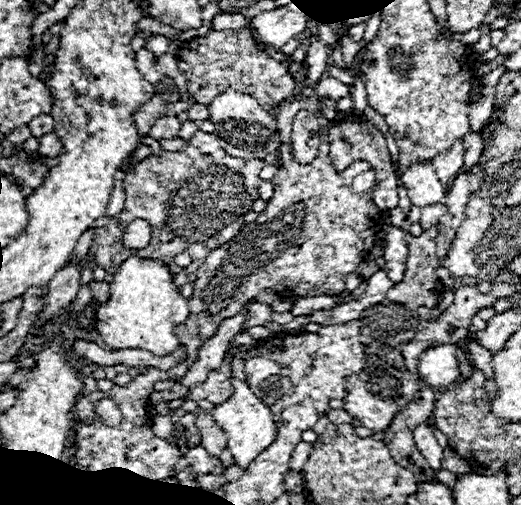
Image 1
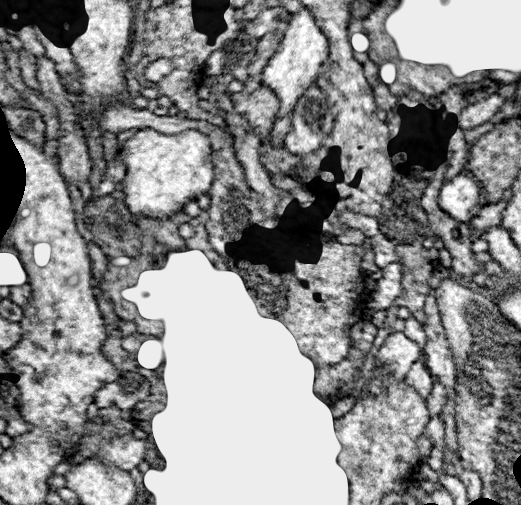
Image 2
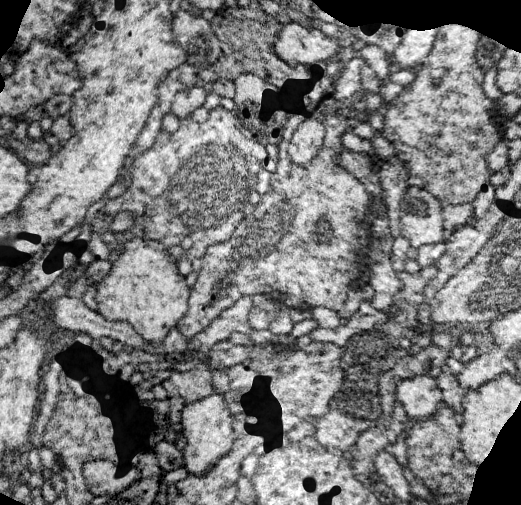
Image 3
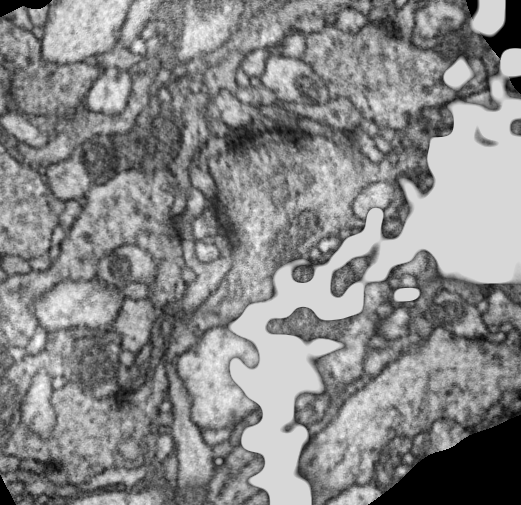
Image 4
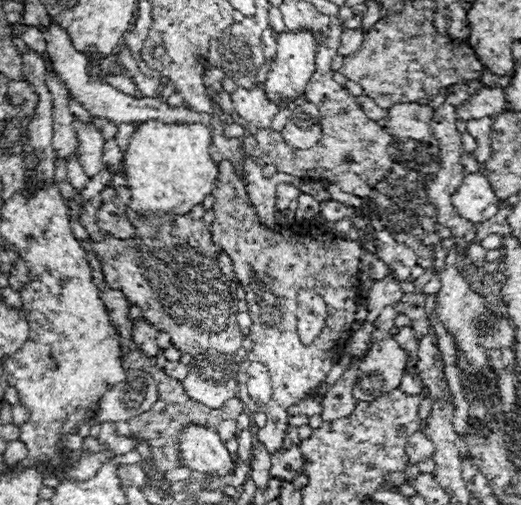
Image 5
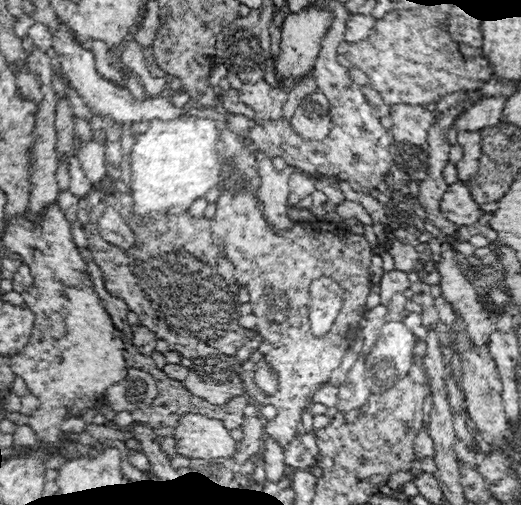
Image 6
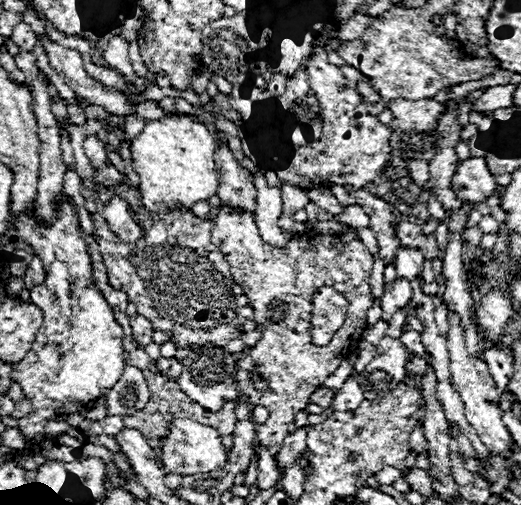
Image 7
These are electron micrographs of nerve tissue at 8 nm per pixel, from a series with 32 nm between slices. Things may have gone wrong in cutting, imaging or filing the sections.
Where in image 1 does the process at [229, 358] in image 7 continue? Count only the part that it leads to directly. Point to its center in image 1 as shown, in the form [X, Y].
[245, 129]

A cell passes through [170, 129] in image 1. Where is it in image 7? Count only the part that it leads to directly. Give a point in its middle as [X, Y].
[142, 331]

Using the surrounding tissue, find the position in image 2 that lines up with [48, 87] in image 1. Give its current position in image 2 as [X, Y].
[12, 347]

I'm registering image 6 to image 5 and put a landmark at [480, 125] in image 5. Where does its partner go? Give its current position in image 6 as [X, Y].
[472, 137]

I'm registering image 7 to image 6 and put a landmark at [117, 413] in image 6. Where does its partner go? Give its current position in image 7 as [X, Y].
[108, 418]

